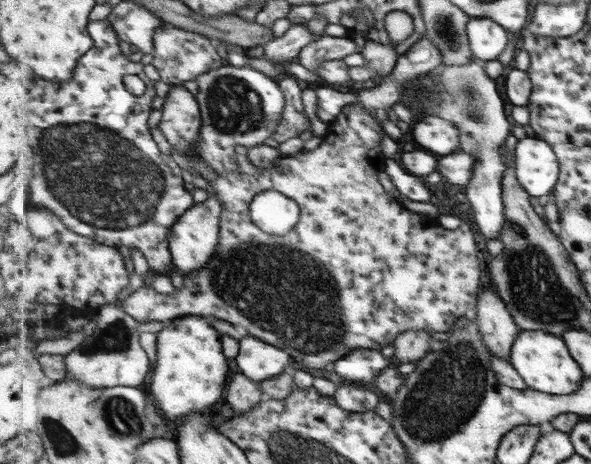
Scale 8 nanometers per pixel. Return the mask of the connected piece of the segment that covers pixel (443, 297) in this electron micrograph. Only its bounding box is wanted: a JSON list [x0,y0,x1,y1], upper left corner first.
[122,103,482,369]

